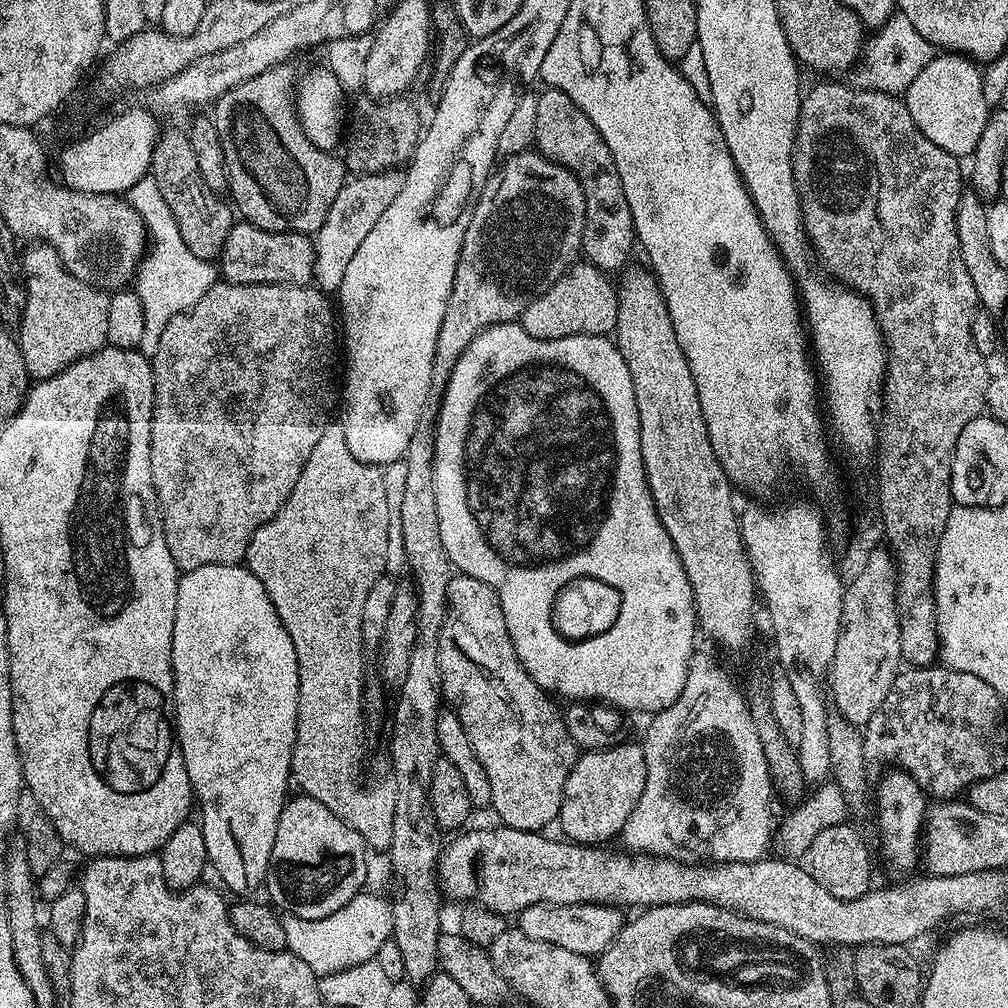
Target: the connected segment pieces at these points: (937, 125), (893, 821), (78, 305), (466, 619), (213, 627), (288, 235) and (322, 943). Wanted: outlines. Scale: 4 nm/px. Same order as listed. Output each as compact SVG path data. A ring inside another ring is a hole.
M936 54L932 61L910 82L908 91L903 93L904 105L910 110L910 118L914 118L914 126L934 142L934 146L942 146L950 155L957 158L968 158L978 146L978 138L982 138L982 130L986 130L990 107L982 94L981 69L977 61L959 54Z
M899 766L893 767L880 780L880 785L875 785L876 808L880 811L880 840L884 843L884 860L896 872L908 872L915 864L922 860L922 833L924 830L924 817L930 807L929 797L925 790L913 778L911 773L904 771Z
M37 243L22 256L22 279L24 281L24 312L18 325L20 353L26 362L26 370L33 381L39 382L64 372L71 364L100 351L108 344L106 314L108 296L101 289L74 278L48 244Z
M463 574L453 575L450 586L448 587L448 613L442 622L442 634L440 635L440 669L442 670L442 696L445 701L450 703L451 711L455 712L462 726L466 726L466 735L470 738L470 746L474 746L474 754L478 754L478 762L482 762L482 770L486 770L486 778L490 778L490 798L492 799L491 811L496 812L496 816L501 825L514 830L526 830L527 832L540 832L548 823L555 821L560 815L562 798L564 797L564 787L566 778L570 770L576 764L578 749L576 743L566 734L566 722L561 709L556 709L557 701L549 693L530 678L530 674L522 666L518 654L512 645L510 634L506 630L506 618L502 614L502 606L498 602L498 594L486 582L478 582L478 578Z
M243 563L239 564L215 564L214 566L198 566L198 570L190 570L181 575L178 582L178 606L174 614L174 638L172 639L172 681L176 687L176 695L174 697L174 731L176 740L180 743L182 750L182 758L186 762L186 774L190 774L190 786L192 787L192 795L198 801L198 812L200 808L200 817L198 823L202 834L206 838L206 854L208 855L208 863L214 866L214 870L220 875L220 884L223 885L229 893L240 892L236 894L252 894L256 887L265 883L268 874L268 863L270 862L270 850L274 850L274 834L278 834L278 818L282 814L284 805L289 799L288 784L290 788L290 769L292 766L292 751L294 750L294 738L296 737L296 719L298 718L298 686L300 679L298 678L298 654L294 654L294 642L290 642L290 634L286 634L286 626L282 626L282 620L278 618L278 612L274 610L274 602L270 602L270 596L266 594L266 588L262 586L262 582L258 582L258 578L254 578L254 574Z
M247 222L233 223L218 257L218 272L229 284L303 284L313 283L316 246L311 235L303 232L267 232Z
M361 890L342 910L334 910L326 918L298 918L297 916L285 915L282 919L282 930L286 930L287 951L293 952L310 970L314 970L317 977L329 976L335 972L346 970L350 966L358 966L367 960L376 959L378 950L382 950L382 942L392 939L392 905L387 899L383 900L380 896L375 896L369 890Z

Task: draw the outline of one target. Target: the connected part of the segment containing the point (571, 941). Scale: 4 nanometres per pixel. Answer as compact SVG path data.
M535 904L519 912L518 927L526 938L550 942L554 946L562 946L562 950L574 950L574 954L596 958L612 945L620 933L622 919L616 912L619 911L603 904Z

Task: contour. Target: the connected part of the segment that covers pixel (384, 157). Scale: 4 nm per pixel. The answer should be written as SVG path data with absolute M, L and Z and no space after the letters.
M360 94L355 100L356 105L353 108L351 105L346 135L342 140L345 169L356 176L369 176L407 165L422 135L419 110L408 98L390 98L385 102L377 102L367 94Z

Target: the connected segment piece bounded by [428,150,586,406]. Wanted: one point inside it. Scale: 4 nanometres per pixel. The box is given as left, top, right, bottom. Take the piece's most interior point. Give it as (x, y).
(526, 225)

